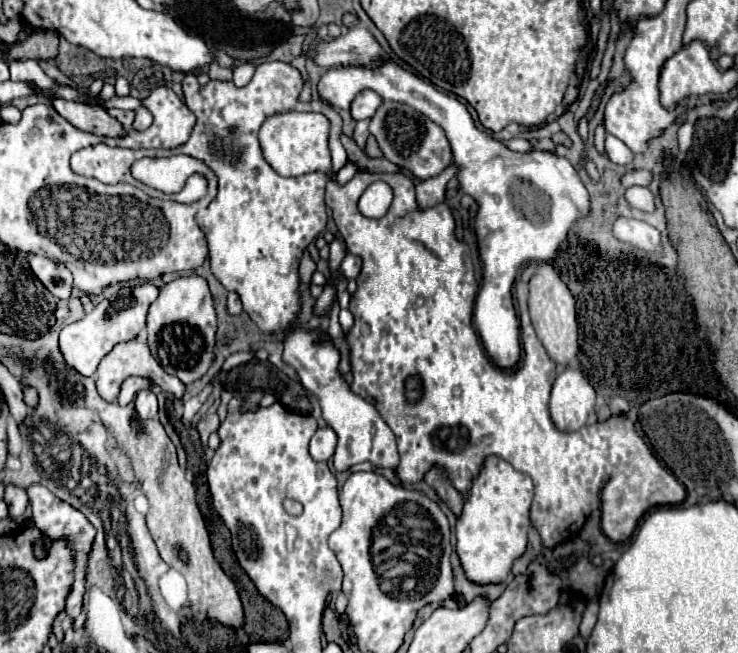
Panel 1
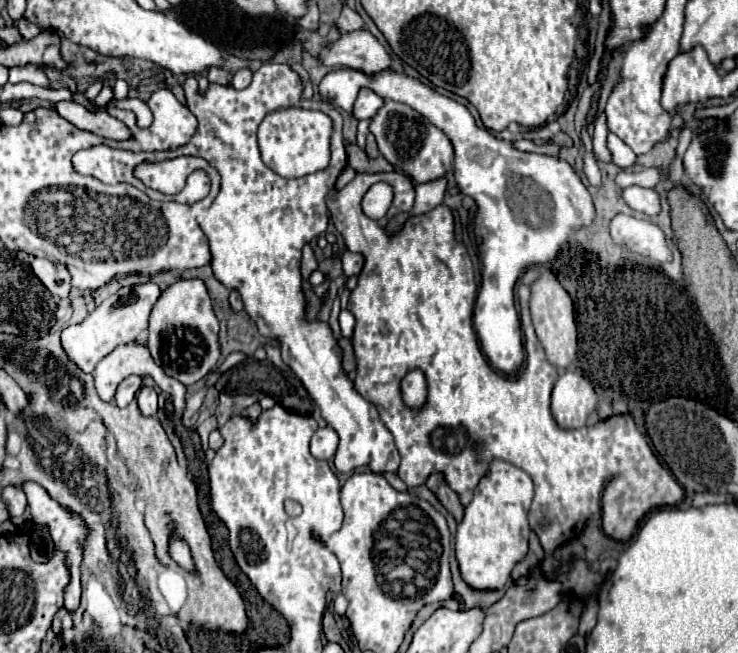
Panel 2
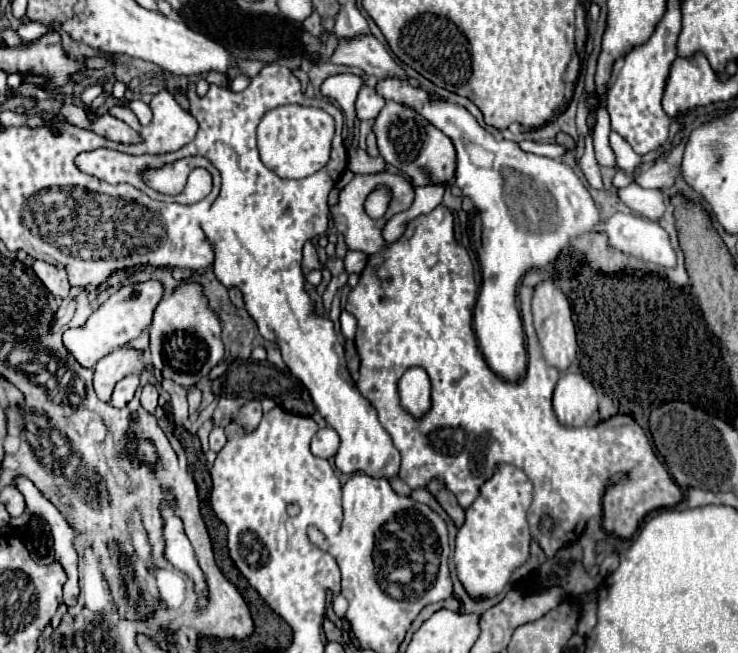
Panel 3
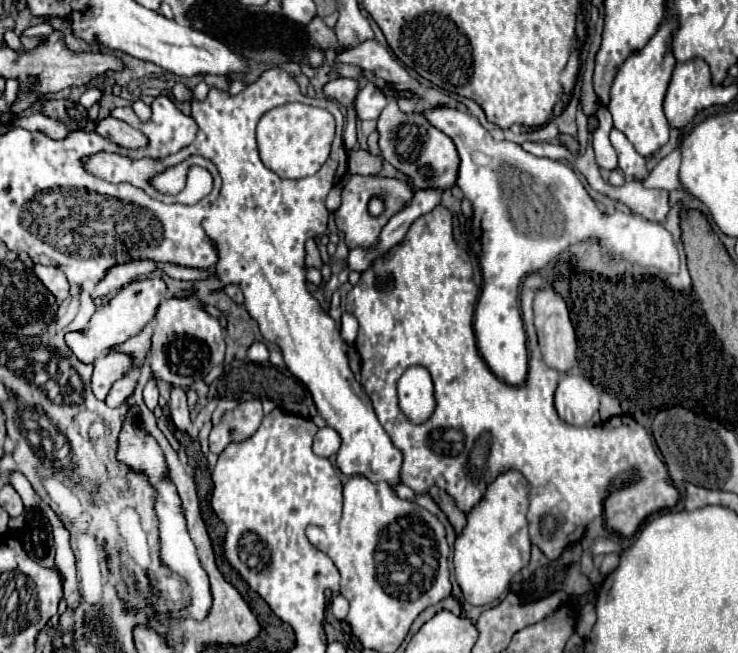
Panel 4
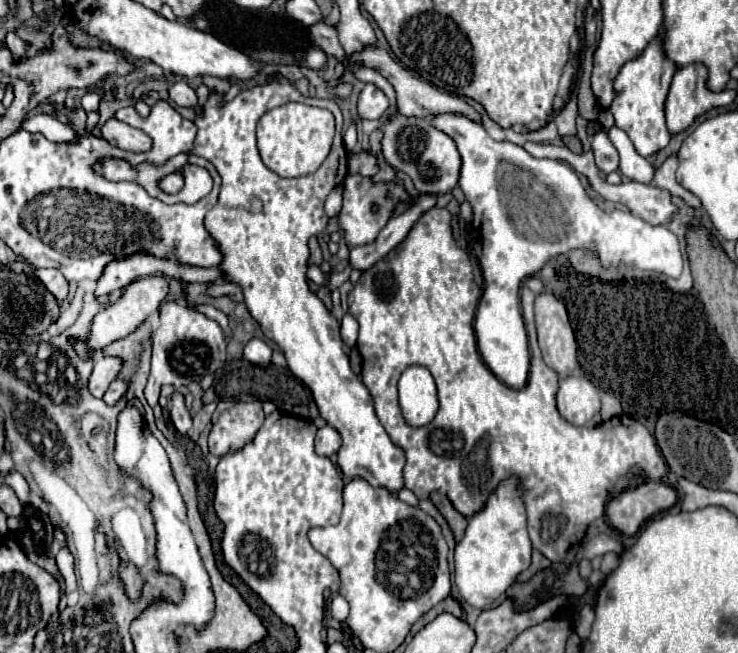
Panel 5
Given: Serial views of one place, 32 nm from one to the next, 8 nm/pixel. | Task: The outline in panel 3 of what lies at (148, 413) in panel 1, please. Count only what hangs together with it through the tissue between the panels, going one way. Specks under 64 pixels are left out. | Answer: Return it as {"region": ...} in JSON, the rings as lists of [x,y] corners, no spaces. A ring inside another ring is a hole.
{"region":[[[146,384],[146,386],[143,387],[140,401],[142,406],[144,406],[150,414],[155,413],[156,404],[158,404],[158,390],[156,390],[154,384]]]}

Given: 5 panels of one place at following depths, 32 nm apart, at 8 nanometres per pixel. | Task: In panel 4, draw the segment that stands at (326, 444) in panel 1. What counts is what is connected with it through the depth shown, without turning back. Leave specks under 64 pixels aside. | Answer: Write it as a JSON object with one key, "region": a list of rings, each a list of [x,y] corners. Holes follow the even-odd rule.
{"region":[[[330,426],[320,428],[318,434],[316,434],[316,438],[314,438],[314,454],[328,458],[328,456],[336,454],[338,448],[340,448],[340,436],[338,436],[338,432],[334,428],[330,428]]]}

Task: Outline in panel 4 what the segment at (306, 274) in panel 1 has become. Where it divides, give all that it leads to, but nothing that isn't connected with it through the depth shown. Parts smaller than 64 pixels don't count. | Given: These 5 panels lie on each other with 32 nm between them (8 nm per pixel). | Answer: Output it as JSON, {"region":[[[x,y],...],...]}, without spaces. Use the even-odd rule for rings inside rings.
{"region":[[[310,238],[308,240],[308,244],[306,244],[306,266],[308,268],[320,268],[322,266],[322,260],[320,260],[320,252],[318,252],[318,246],[316,246],[316,242],[314,242],[314,238]]]}

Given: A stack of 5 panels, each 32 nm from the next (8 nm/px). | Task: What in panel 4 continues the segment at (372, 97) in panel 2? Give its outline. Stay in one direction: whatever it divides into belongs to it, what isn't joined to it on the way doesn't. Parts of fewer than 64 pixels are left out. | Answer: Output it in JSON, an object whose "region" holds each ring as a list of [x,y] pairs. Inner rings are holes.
{"region":[[[366,84],[356,96],[356,114],[360,120],[376,120],[386,108],[388,98],[374,84]]]}

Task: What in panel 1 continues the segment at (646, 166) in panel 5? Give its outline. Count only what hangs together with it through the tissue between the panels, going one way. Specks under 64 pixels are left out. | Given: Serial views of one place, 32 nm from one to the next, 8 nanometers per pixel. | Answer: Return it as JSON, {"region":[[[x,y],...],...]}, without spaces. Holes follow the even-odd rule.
{"region":[[[612,134],[606,136],[606,152],[608,152],[608,158],[610,158],[614,164],[620,164],[620,166],[630,164],[632,158],[634,158],[634,152],[632,152],[622,140],[618,140],[618,138],[612,136]]]}

